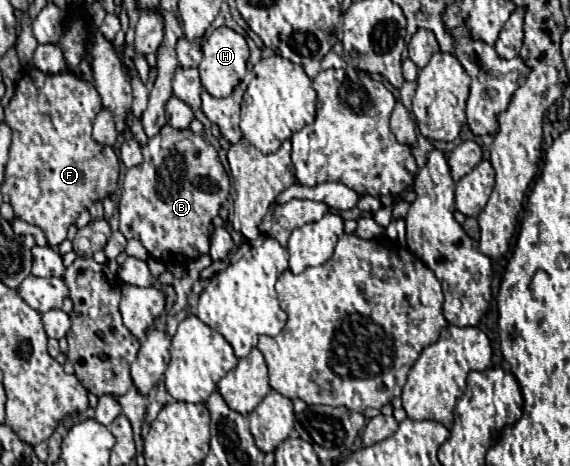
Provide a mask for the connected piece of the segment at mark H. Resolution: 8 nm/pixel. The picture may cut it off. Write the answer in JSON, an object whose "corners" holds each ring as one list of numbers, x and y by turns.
{"corners":[[219,27,205,41,205,57,199,65,201,83,213,97,227,97,247,72,249,47,243,35]]}

